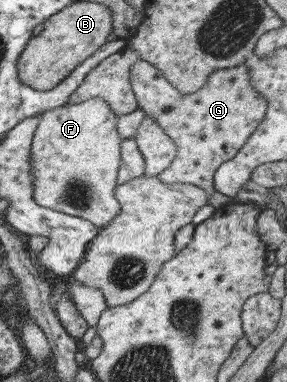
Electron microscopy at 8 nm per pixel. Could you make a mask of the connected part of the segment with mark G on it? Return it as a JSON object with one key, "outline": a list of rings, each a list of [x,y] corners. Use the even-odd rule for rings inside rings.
{"outline":[[[144,59],[131,68],[131,87],[138,108],[163,128],[176,144],[178,152],[167,170],[157,177],[162,183],[198,185],[211,194],[216,192],[213,178],[216,170],[237,154],[248,137],[256,130],[267,111],[267,100],[255,91],[245,65],[217,68],[196,92],[184,94]]]}

